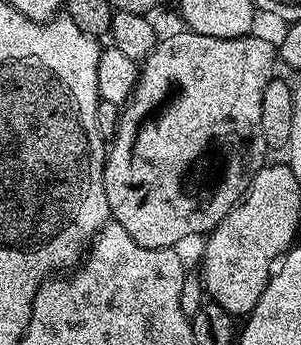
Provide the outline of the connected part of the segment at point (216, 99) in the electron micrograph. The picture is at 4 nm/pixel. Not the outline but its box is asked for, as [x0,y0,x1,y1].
[104,32,276,248]

